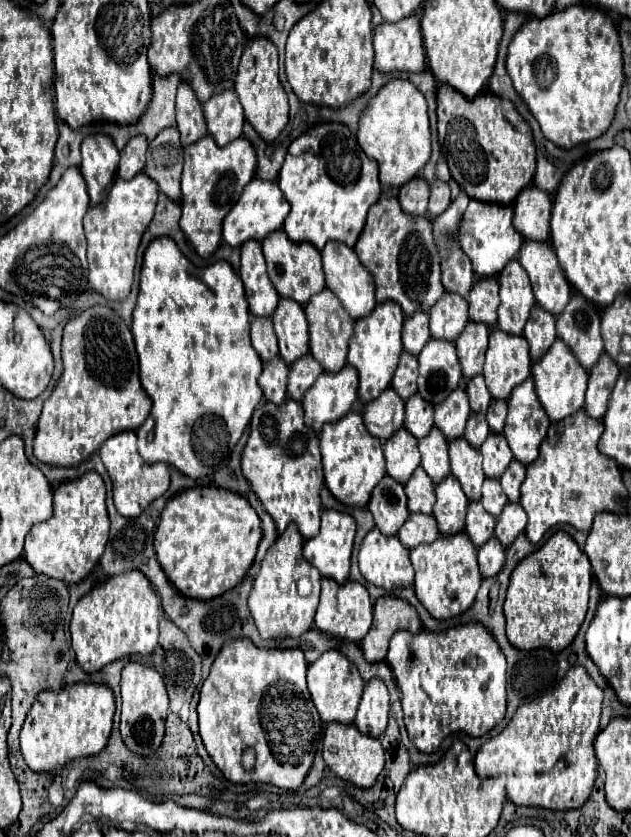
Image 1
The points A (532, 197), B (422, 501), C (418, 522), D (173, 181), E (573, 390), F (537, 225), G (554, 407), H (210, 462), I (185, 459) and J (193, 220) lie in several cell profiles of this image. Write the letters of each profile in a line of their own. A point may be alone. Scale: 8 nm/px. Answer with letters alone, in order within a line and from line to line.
A F
B
C
D
E G
H I
J

